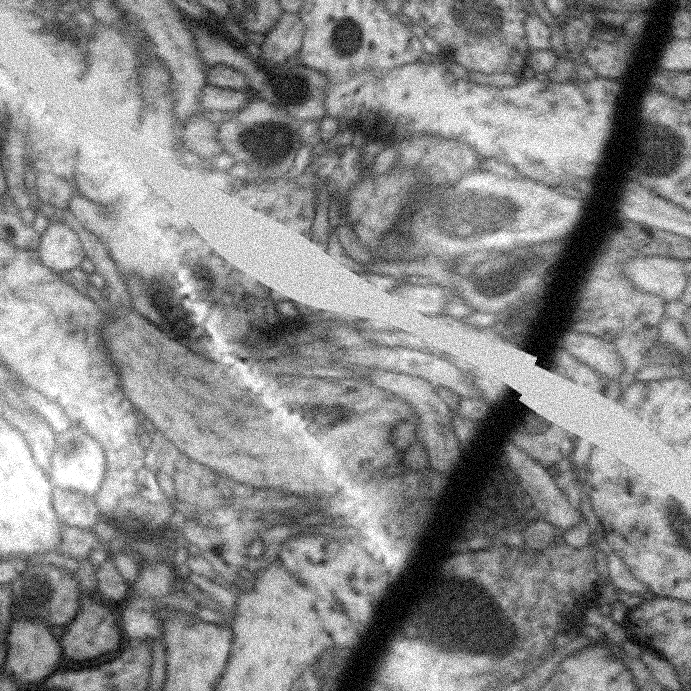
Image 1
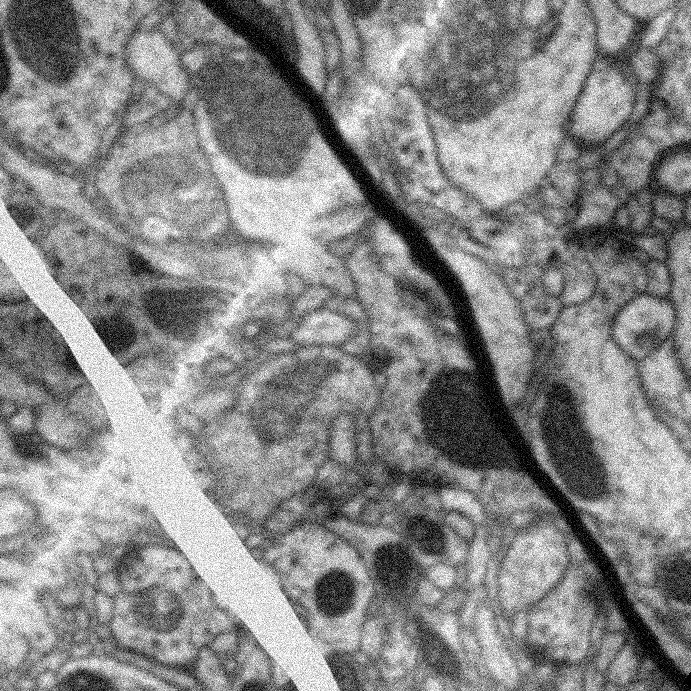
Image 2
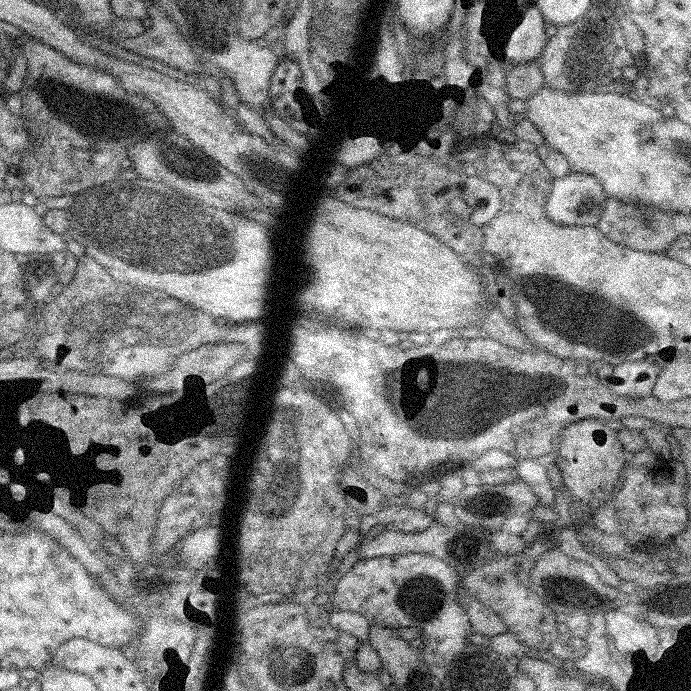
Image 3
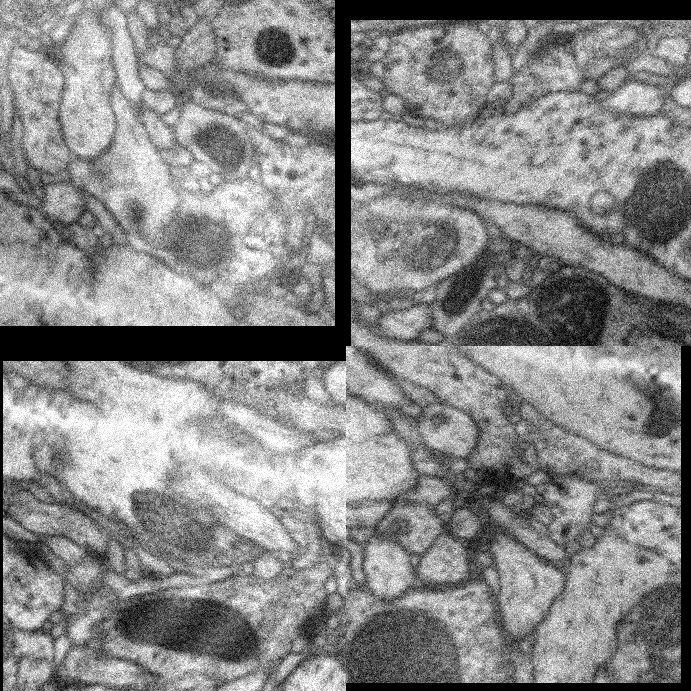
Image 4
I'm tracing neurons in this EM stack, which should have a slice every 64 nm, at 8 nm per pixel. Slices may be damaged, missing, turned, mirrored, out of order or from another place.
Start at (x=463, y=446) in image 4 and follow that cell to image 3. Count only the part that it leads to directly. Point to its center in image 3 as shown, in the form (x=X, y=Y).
(x=576, y=199)

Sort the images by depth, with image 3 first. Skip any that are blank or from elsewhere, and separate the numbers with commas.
3, 2, 1, 4

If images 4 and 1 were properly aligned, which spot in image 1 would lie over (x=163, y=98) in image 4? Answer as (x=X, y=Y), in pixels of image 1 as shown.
(x=225, y=96)

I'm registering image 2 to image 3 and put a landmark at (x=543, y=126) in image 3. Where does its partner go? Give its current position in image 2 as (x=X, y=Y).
(x=667, y=246)

